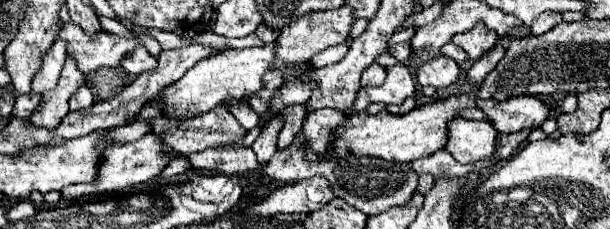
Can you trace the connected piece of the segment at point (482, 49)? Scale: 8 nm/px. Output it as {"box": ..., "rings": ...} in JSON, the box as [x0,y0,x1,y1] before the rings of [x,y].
{"box":[453,25,499,61],"rings":[[[479,25],[479,27],[473,27],[471,31],[455,35],[453,43],[459,45],[461,49],[465,49],[469,59],[475,61],[475,59],[483,57],[495,45],[497,39],[499,39],[499,35],[495,31],[489,31],[485,25]]]}

